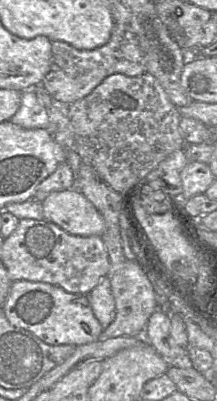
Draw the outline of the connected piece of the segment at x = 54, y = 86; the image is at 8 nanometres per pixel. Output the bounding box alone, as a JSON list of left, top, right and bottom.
[41,23,147,104]

